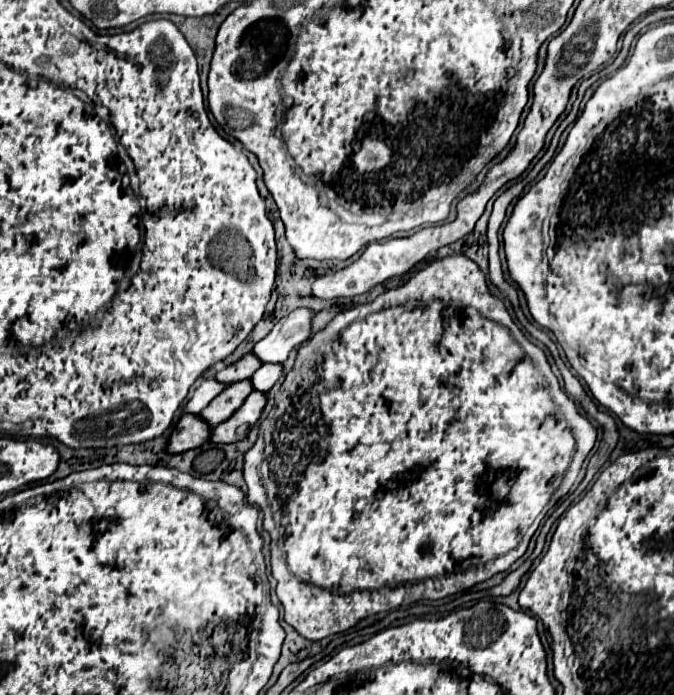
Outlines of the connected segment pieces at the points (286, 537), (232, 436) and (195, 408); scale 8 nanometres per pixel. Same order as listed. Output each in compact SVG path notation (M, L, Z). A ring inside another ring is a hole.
M457 254L457 256L447 256L447 258L427 264L407 284L403 284L395 290L383 292L371 304L361 304L351 310L339 312L321 330L321 338L309 338L307 342L303 342L299 346L295 364L285 374L283 392L279 388L279 392L275 396L275 406L273 406L271 418L269 418L269 428L265 432L265 442L261 438L257 438L253 448L247 450L243 456L243 478L249 488L249 494L247 494L249 502L261 510L269 510L269 506L271 506L277 528L280 528L278 546L281 547L283 544L285 558L279 548L273 548L270 544L271 574L277 580L277 598L281 600L281 604L285 608L285 622L289 626L293 626L303 638L323 640L331 634L339 634L339 632L345 632L345 630L357 626L361 620L369 618L373 614L391 612L403 604L413 604L419 600L439 600L439 598L451 596L459 590L473 588L475 584L485 582L499 572L505 572L515 560L519 560L525 554L532 536L547 512L560 498L570 493L571 486L577 482L577 476L581 472L581 466L583 466L587 454L591 452L591 448L597 440L597 430L585 416L581 416L577 412L576 402L565 390L565 382L563 382L564 388L562 388L557 374L551 372L552 366L551 364L549 366L546 353L542 349L547 346L541 340L537 340L535 336L531 336L527 332L527 328L523 328L520 322L513 321L514 319L509 316L503 300L499 300L497 296L493 296L489 292L487 278L479 270L479 266L473 260ZM313 390L315 390L315 396L319 402L319 412L323 418L313 418Z
M251 392L243 402L243 406L229 420L221 422L221 426L215 426L211 430L209 440L213 444L231 444L245 438L249 428L259 420L263 408L265 408L265 394Z
M205 380L205 382L195 390L195 394L191 396L191 400L185 404L183 412L185 412L185 414L199 414L223 388L225 388L225 384L221 386L221 382Z

